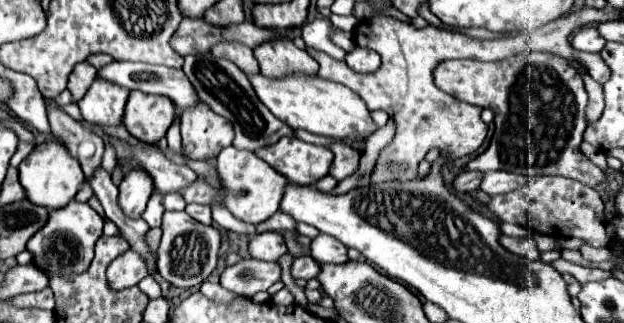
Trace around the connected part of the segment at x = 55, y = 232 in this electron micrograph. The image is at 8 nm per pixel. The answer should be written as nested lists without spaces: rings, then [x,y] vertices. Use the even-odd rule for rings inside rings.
[[[72,200],[64,208],[52,210],[46,226],[40,228],[28,242],[34,264],[44,272],[84,272],[84,268],[88,268],[94,258],[94,244],[102,236],[102,226],[102,216],[90,204],[80,204]]]

